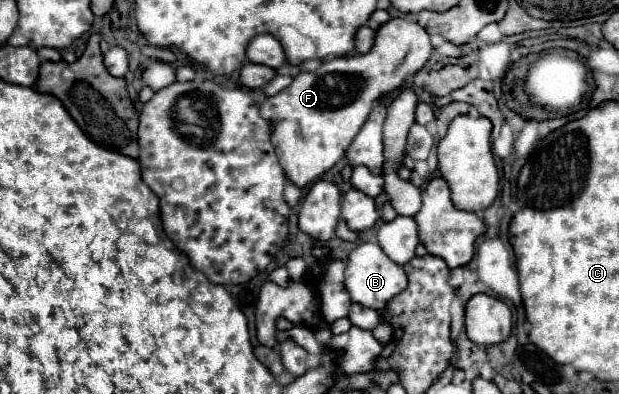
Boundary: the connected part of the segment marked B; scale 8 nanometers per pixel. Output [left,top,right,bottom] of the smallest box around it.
[345,243,407,311]

